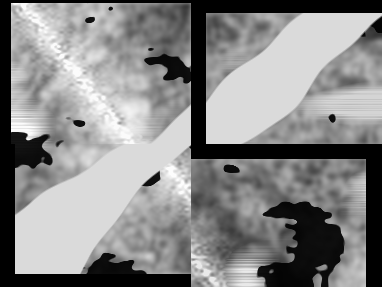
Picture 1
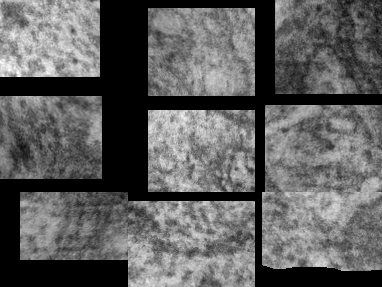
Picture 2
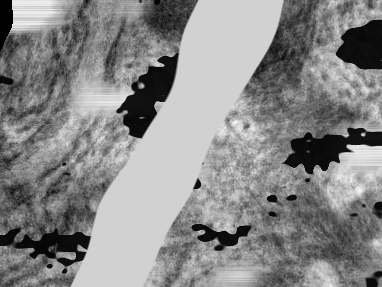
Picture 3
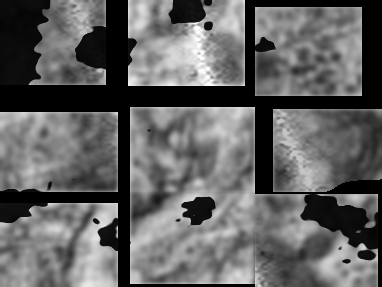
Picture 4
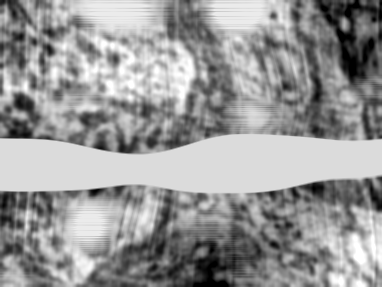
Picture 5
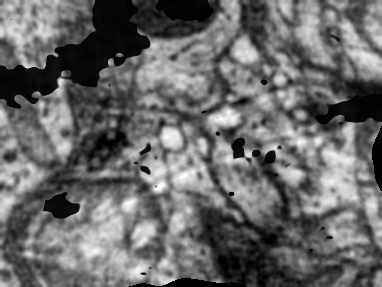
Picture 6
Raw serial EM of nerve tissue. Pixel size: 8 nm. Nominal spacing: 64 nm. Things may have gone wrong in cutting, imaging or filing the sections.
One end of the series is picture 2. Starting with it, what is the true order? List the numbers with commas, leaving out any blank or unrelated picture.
2, 1, 5, 4, 3, 6

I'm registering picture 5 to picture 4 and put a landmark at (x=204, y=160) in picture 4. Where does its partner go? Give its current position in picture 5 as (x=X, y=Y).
(x=353, y=190)

